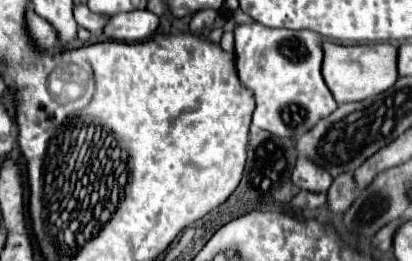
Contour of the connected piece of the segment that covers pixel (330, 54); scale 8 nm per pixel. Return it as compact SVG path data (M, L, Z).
M324 41L324 63L322 77L332 91L338 105L350 101L364 101L366 97L374 97L384 93L396 83L396 47L390 43L374 43L374 45L354 45L344 47L330 41Z

